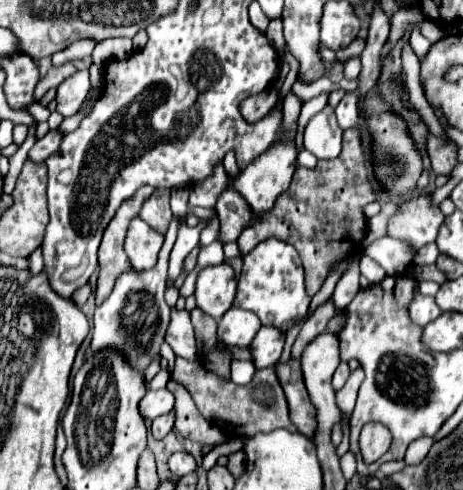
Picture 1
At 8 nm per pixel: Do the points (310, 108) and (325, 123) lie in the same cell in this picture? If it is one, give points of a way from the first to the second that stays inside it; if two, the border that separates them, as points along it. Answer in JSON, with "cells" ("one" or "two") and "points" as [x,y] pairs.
{"cells":"two","points":[[304,148],[304,133],[307,123],[309,123],[311,117],[317,115],[319,111],[323,111],[329,104]]}

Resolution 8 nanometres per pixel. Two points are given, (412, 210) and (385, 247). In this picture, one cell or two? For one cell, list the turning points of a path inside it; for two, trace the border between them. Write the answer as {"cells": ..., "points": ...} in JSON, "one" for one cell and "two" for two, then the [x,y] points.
{"cells":"two","points":[[388,236],[398,240],[407,240],[416,251]]}

